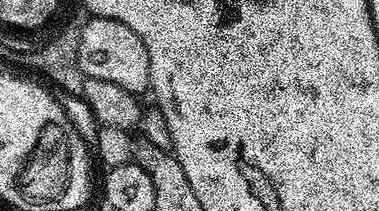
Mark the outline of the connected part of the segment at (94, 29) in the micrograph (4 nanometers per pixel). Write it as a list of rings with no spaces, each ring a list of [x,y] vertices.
[[[119,20],[86,23],[79,36],[78,66],[86,78],[111,80],[111,84],[119,84],[119,88],[127,88],[127,92],[138,96],[150,89],[151,64],[147,60],[147,48],[143,48],[143,40],[139,40],[137,33],[127,28],[127,24],[119,24]]]

